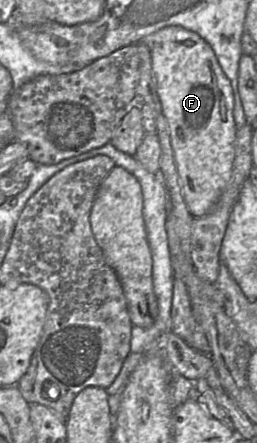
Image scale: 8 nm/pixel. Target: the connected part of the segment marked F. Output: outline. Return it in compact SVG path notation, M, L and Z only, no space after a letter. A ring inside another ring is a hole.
M167 26L142 41L151 53L157 95L167 121L182 193L194 218L207 214L230 182L236 125L234 95L211 46L198 34Z

